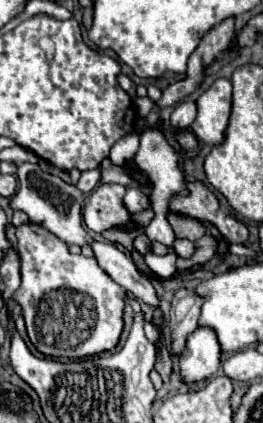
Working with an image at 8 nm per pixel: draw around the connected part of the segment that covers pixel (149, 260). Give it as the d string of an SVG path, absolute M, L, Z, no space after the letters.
M150 251L150 253L144 255L144 261L152 269L152 273L160 279L170 279L176 273L176 255L174 253L168 253L168 255L160 257L160 255L154 255Z

